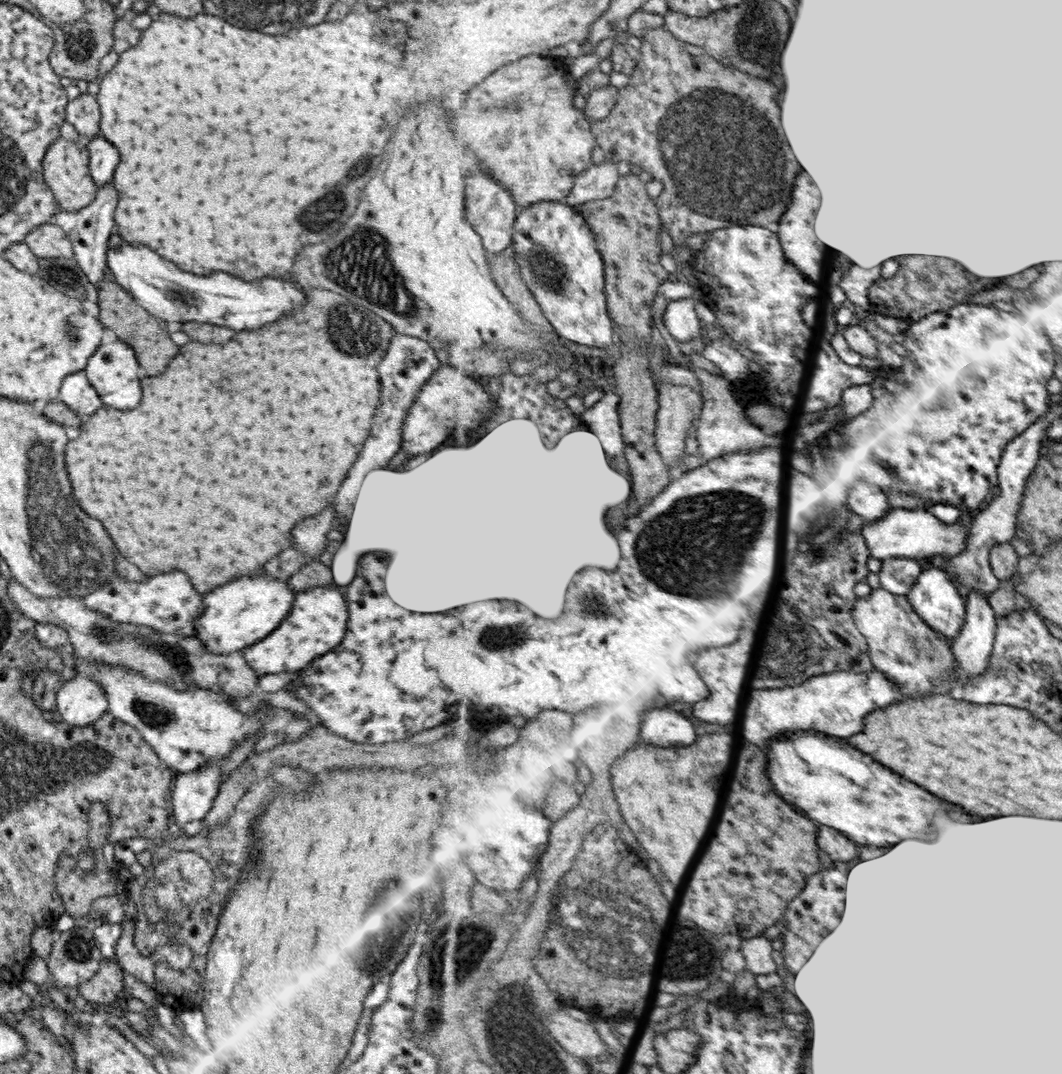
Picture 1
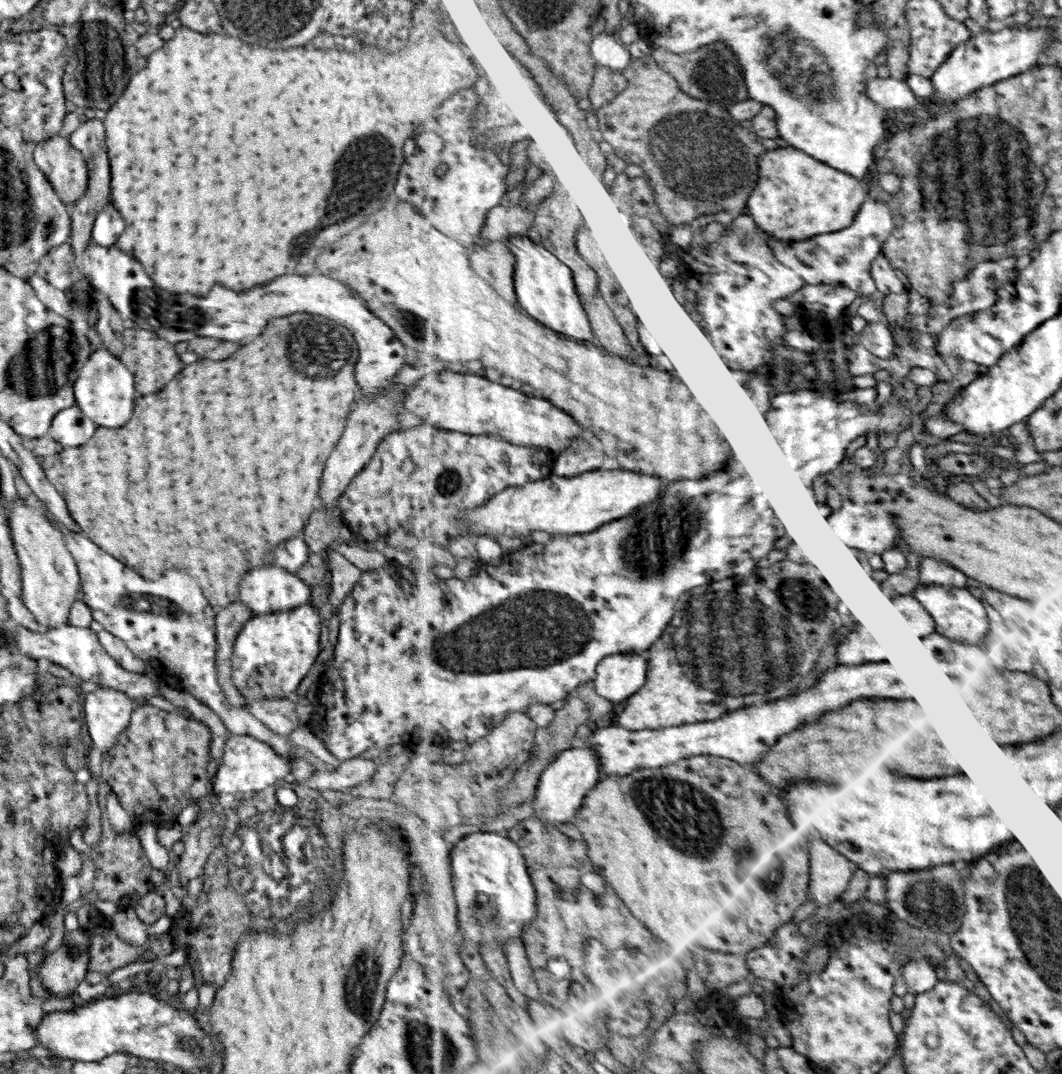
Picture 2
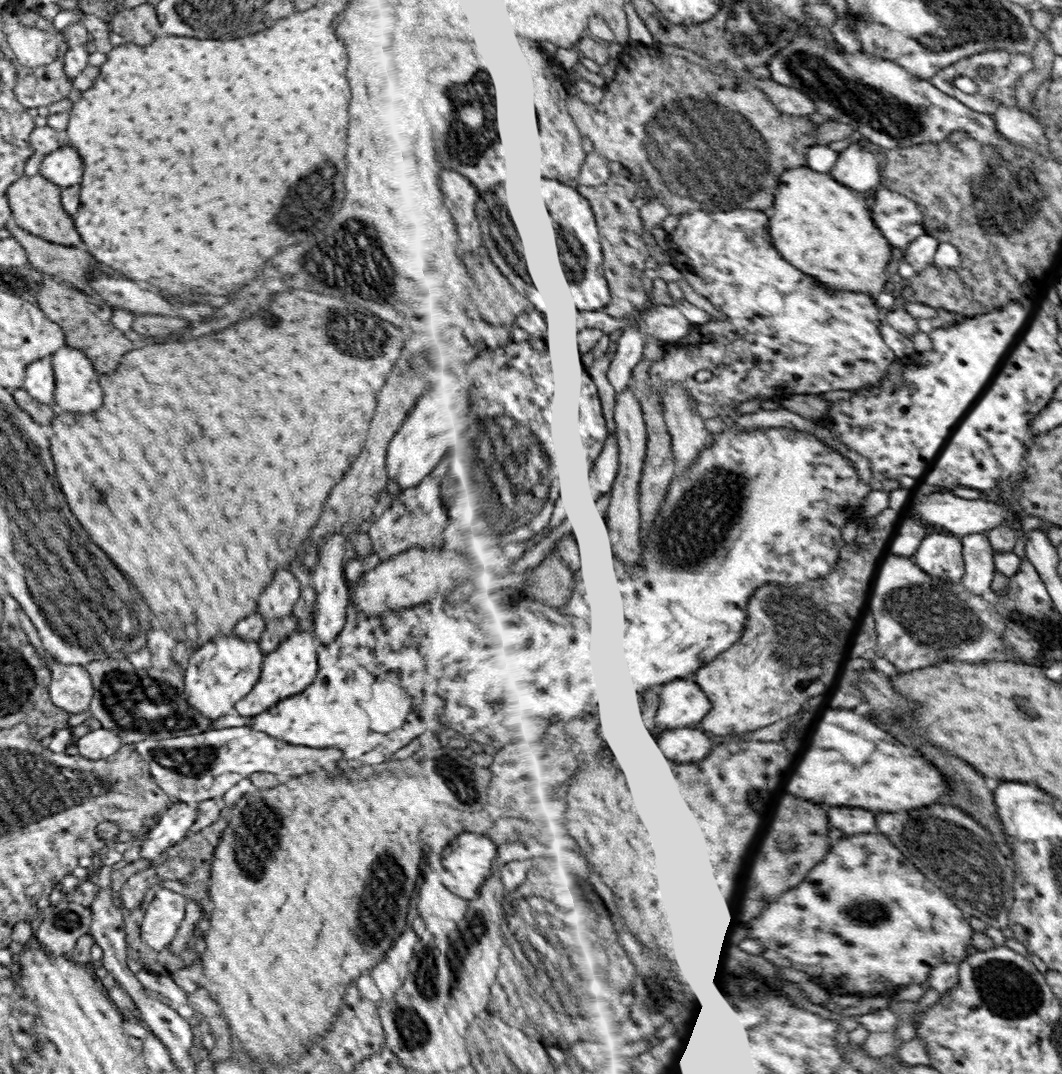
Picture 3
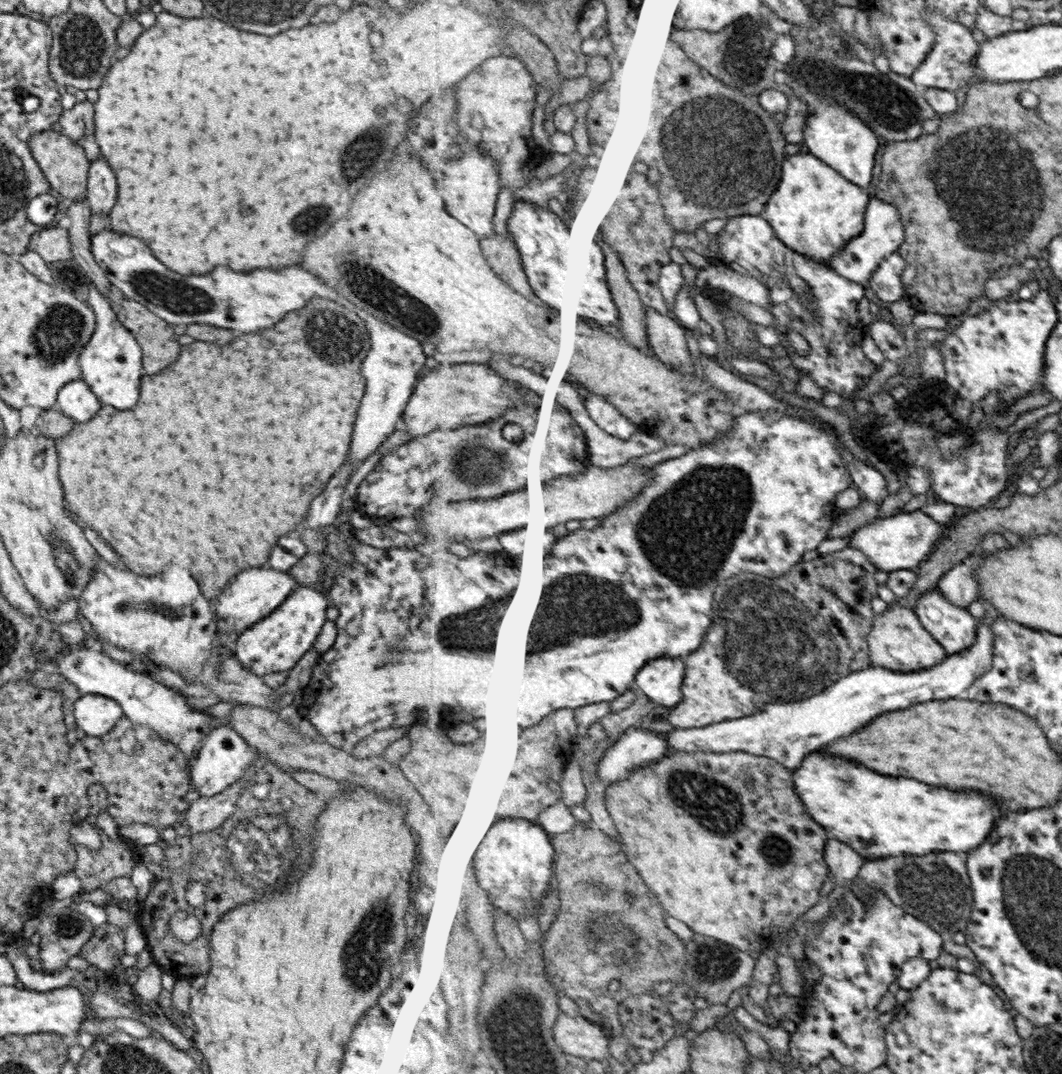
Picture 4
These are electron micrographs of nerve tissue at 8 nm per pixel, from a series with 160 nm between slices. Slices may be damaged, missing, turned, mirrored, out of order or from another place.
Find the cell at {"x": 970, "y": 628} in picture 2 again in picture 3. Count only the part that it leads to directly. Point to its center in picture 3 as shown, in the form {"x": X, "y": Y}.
{"x": 942, "y": 556}

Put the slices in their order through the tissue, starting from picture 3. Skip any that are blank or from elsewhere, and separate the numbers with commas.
3, 1, 4, 2

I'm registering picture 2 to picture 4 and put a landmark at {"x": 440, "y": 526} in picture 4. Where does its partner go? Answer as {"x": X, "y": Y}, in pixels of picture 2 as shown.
{"x": 426, "y": 538}

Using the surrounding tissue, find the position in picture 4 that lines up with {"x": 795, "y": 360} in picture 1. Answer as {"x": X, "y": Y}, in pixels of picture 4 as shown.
{"x": 784, "y": 339}

